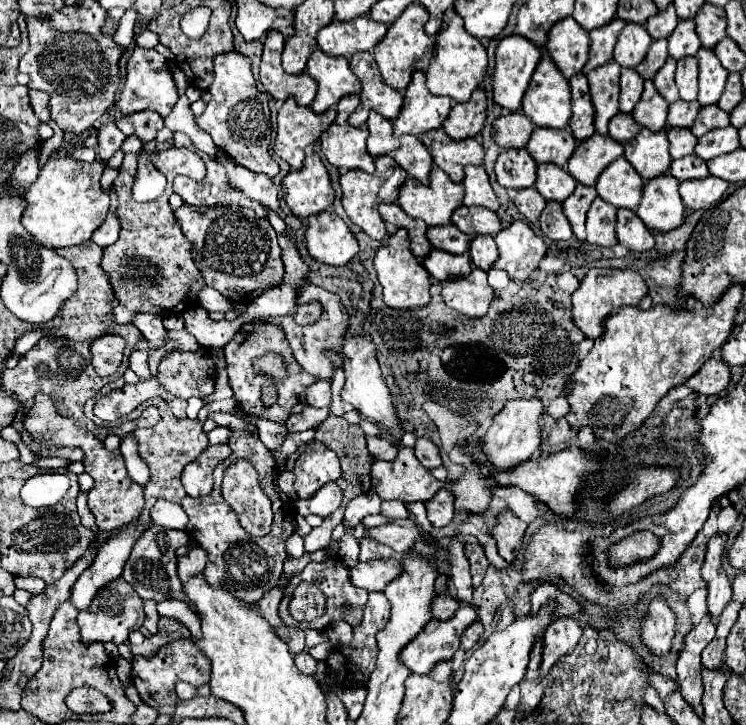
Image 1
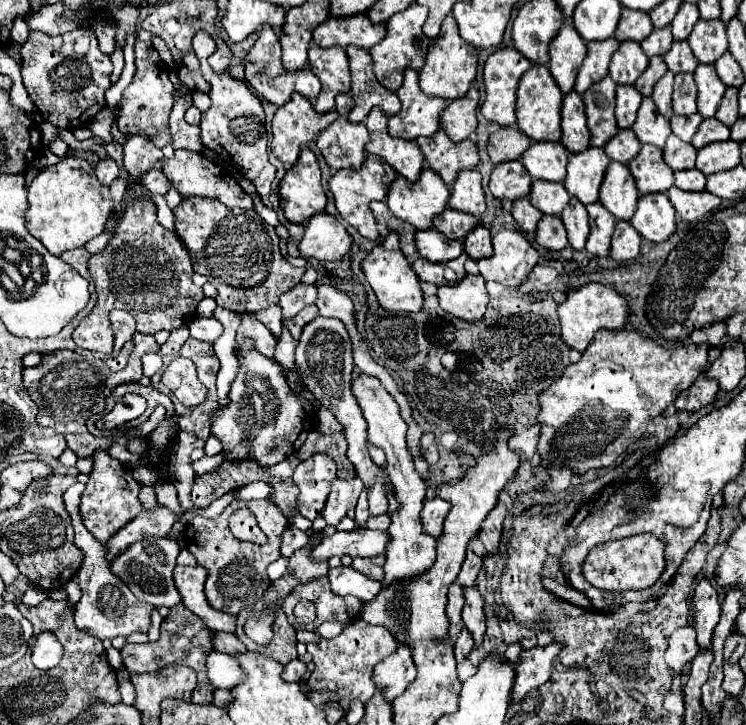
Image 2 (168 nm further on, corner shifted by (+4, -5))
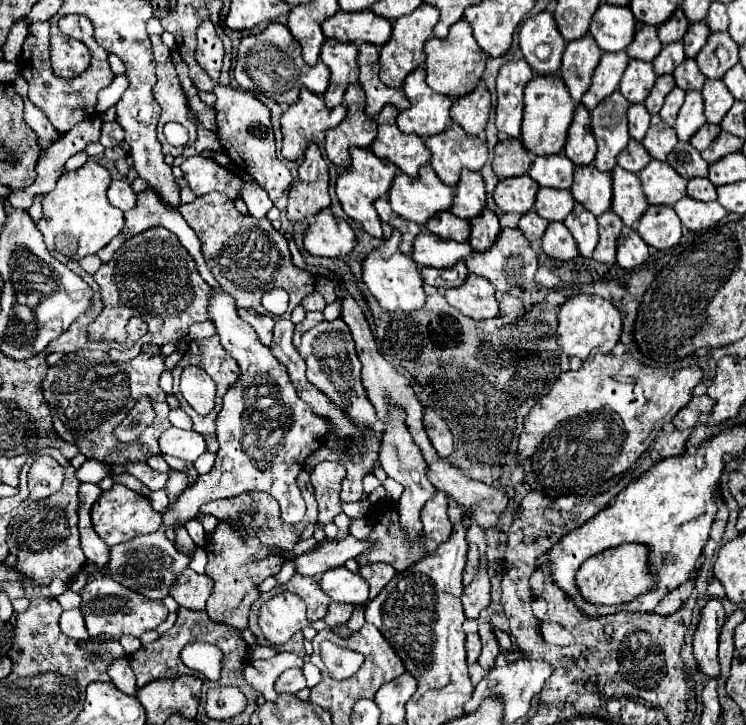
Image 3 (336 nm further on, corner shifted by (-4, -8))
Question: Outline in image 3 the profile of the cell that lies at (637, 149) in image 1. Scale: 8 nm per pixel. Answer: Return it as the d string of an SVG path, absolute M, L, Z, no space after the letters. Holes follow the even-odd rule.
M651 160L641 172L639 172L643 192L649 204L661 204L661 206L673 206L677 200L685 198L685 186L687 180L677 176L673 168L667 162Z

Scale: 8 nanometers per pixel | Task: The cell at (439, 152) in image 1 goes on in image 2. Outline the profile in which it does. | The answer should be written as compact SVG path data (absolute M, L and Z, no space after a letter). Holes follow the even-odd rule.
M437 131L431 137L419 137L417 143L425 155L427 165L445 181L447 187L453 185L459 171L473 169L479 163L477 145L471 139L453 143L443 131Z

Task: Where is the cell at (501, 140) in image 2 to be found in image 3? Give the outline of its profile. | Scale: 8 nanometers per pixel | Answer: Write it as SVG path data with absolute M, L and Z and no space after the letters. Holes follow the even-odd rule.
M507 138L495 146L493 170L499 178L513 178L513 176L527 174L531 162L533 162L533 156L525 150L521 140Z

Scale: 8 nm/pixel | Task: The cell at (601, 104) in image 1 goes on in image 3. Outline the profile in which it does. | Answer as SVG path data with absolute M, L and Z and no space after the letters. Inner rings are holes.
M615 90L591 112L593 134L599 146L593 164L601 172L611 172L617 166L617 156L629 142L627 108L629 102L621 96L619 90Z

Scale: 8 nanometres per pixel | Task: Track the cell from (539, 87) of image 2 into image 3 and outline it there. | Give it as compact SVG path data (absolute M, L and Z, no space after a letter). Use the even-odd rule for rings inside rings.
M535 76L525 86L525 114L523 114L523 146L535 156L559 154L567 140L567 130L573 120L575 102L559 76Z

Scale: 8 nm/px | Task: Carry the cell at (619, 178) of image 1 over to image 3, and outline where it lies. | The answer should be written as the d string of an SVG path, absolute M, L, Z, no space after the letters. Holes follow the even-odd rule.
M615 166L611 176L613 176L611 210L623 220L625 226L633 226L649 206L647 198L643 196L641 180L637 174L625 172L621 166Z

